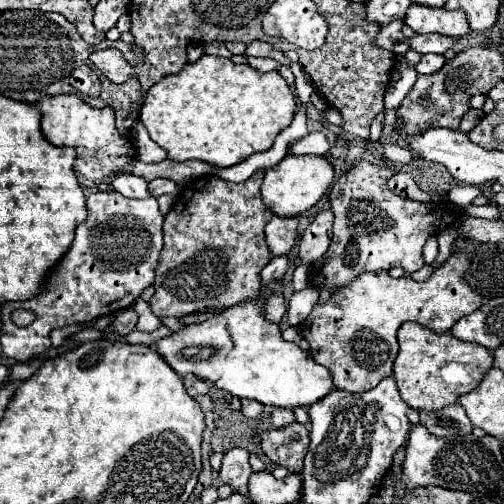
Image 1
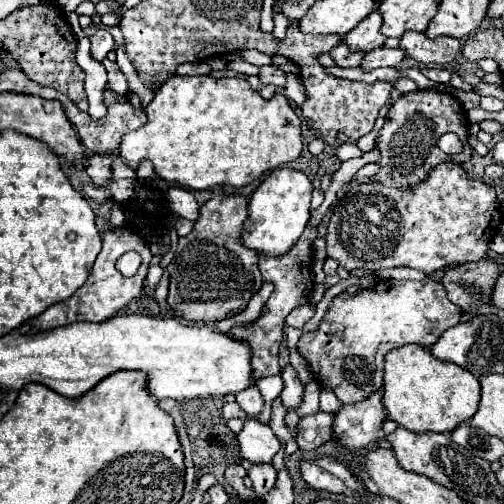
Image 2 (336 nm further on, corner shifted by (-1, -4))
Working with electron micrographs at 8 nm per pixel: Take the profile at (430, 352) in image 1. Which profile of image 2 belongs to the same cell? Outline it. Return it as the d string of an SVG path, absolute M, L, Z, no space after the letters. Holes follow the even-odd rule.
M418 344L390 350L384 358L384 408L390 420L412 432L452 432L460 422L470 420L480 400L480 382L458 364L436 358Z

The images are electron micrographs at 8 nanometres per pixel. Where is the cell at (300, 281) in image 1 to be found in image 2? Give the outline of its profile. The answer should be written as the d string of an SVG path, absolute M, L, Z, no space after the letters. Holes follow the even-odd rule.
M304 304L304 306L298 306L294 308L288 318L286 318L286 326L294 326L294 328L304 328L306 322L310 322L310 318L314 316L316 312L316 306L314 304Z

